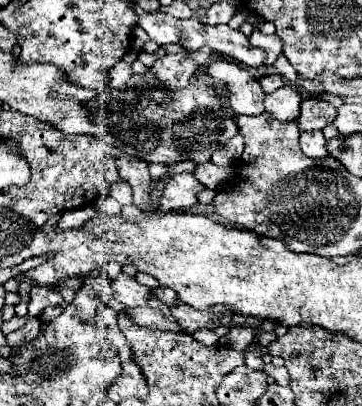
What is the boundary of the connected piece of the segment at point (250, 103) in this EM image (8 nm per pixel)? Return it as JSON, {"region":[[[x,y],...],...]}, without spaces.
{"region":[[[215,61],[209,65],[207,71],[213,79],[225,81],[229,89],[229,101],[231,109],[237,115],[261,115],[263,109],[263,89],[259,81],[245,69],[241,69],[237,63],[229,61]]]}

